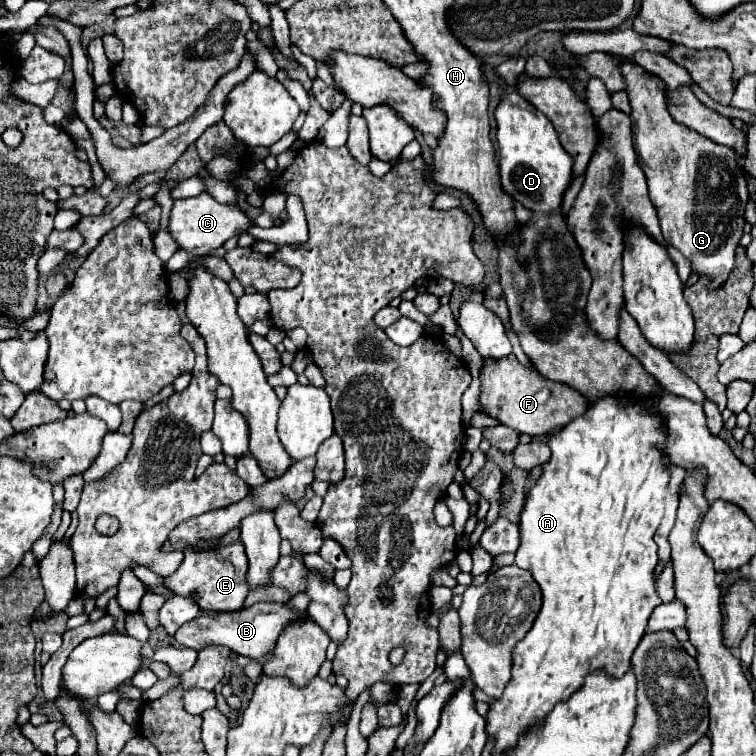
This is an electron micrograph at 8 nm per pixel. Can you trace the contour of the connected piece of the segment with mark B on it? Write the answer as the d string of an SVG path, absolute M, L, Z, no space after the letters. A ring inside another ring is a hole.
M256 603L252 607L244 607L240 611L224 611L224 613L216 613L216 611L204 611L200 617L196 617L190 623L184 623L176 633L174 639L176 643L196 649L200 651L206 645L224 645L228 649L232 649L236 655L244 655L250 659L262 659L270 649L276 647L276 639L280 635L280 627L284 627L284 623L292 621L298 617L306 617L308 613L294 613L290 609L286 609L280 603ZM208 613L208 615L204 615ZM200 621L208 621L208 625L200 623Z

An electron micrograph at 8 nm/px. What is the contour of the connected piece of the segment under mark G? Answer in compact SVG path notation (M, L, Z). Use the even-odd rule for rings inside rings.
M620 57L620 71L632 107L634 147L648 179L650 201L656 207L662 237L688 259L694 275L710 277L708 289L714 291L726 283L734 267L736 247L744 235L748 179L730 147L712 143L672 119L664 81L626 57Z

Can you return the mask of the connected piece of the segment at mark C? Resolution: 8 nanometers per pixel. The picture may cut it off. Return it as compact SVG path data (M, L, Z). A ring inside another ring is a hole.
M202 193L198 197L174 201L168 219L168 233L178 243L180 249L188 251L190 257L204 257L214 249L222 247L226 239L236 235L240 229L246 229L248 225L252 225L252 221L244 215L244 211L232 205L222 205L208 193Z

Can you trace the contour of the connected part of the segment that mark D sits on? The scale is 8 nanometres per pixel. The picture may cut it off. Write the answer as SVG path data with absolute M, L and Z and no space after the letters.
M516 89L502 95L494 111L498 129L496 143L500 153L500 183L508 195L532 211L554 211L572 181L572 157L562 149L552 123L532 107Z

